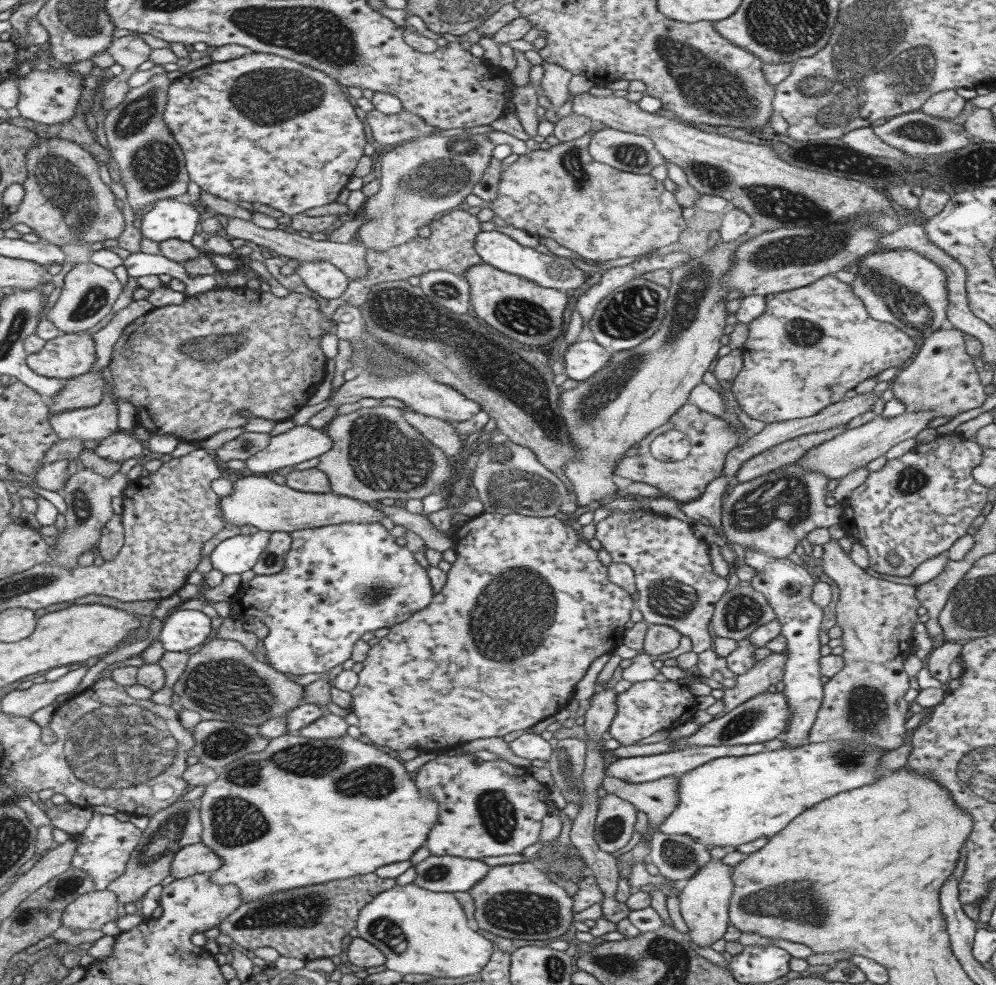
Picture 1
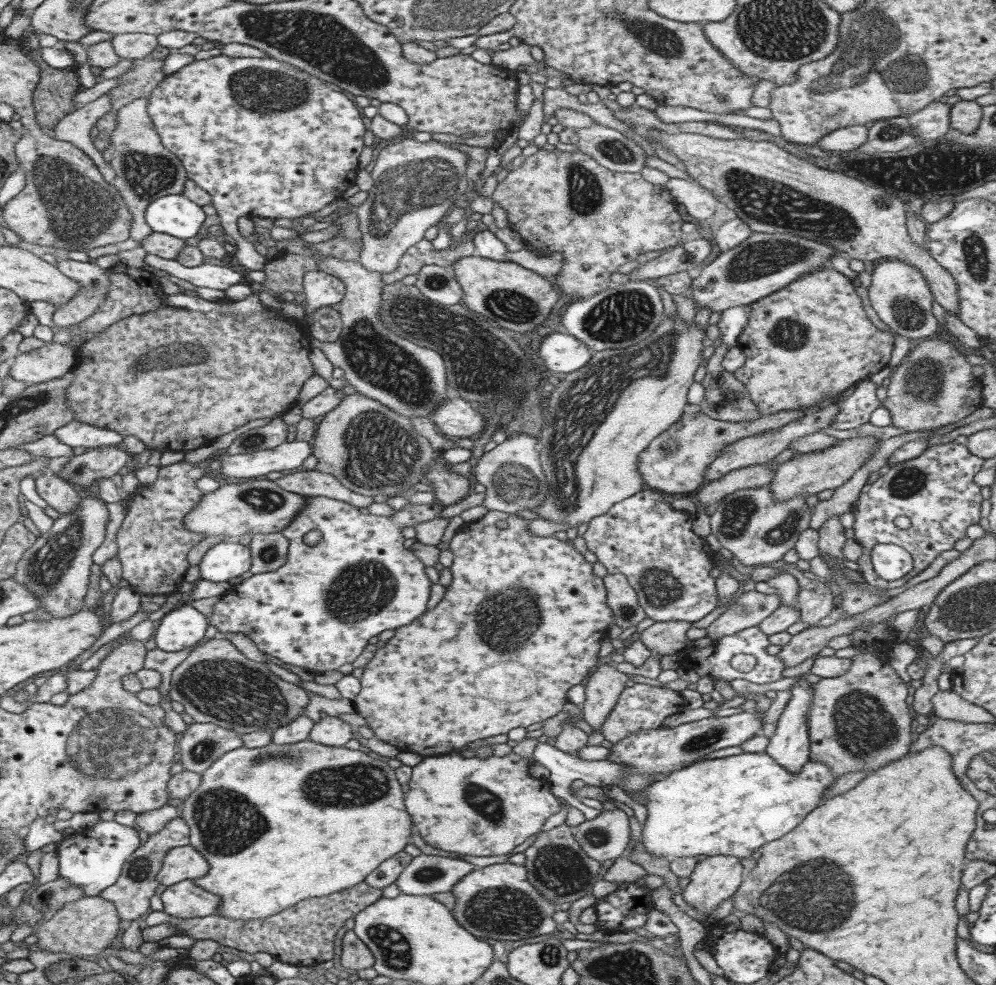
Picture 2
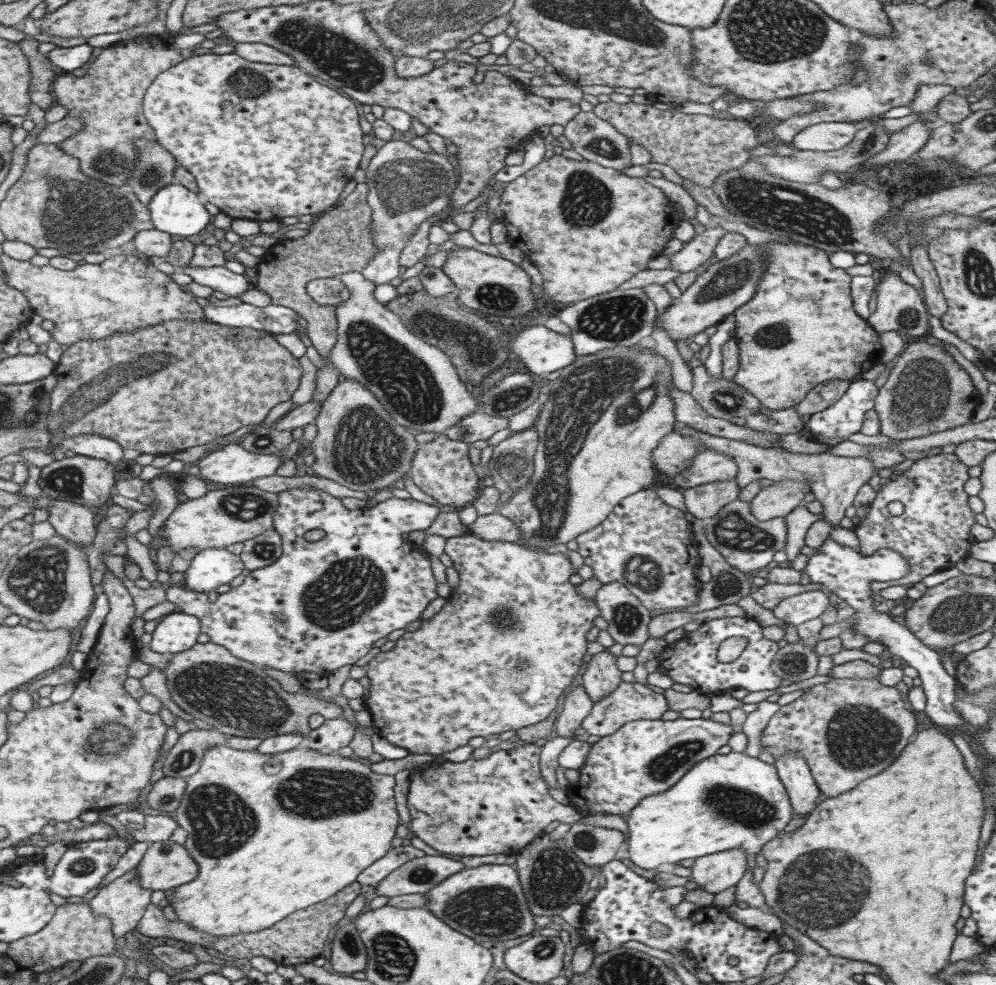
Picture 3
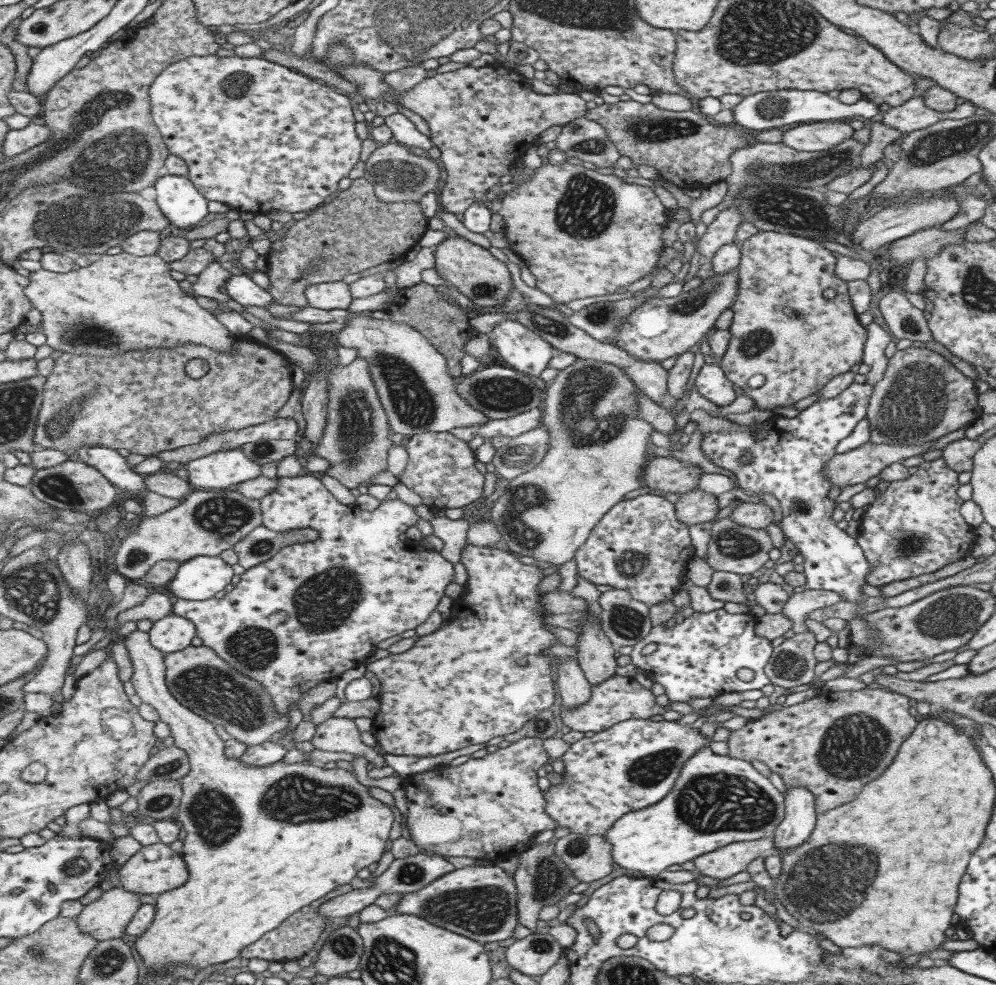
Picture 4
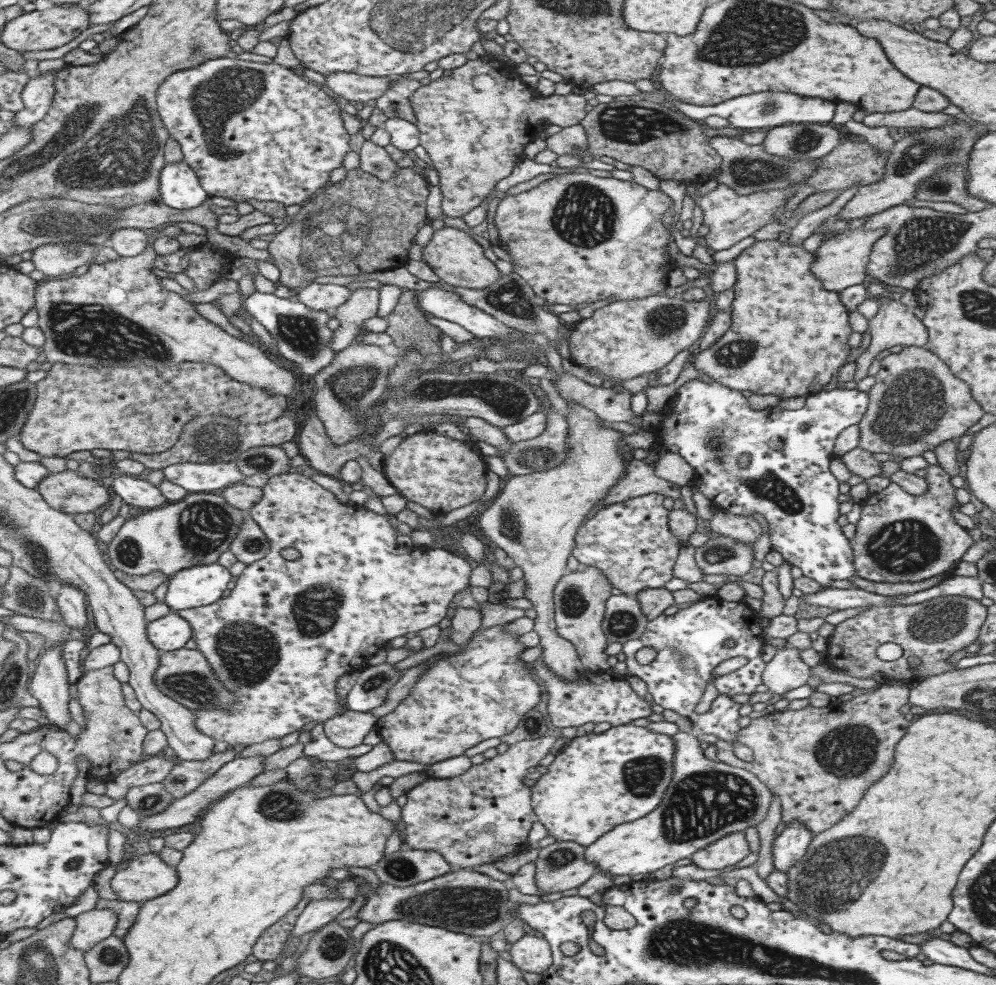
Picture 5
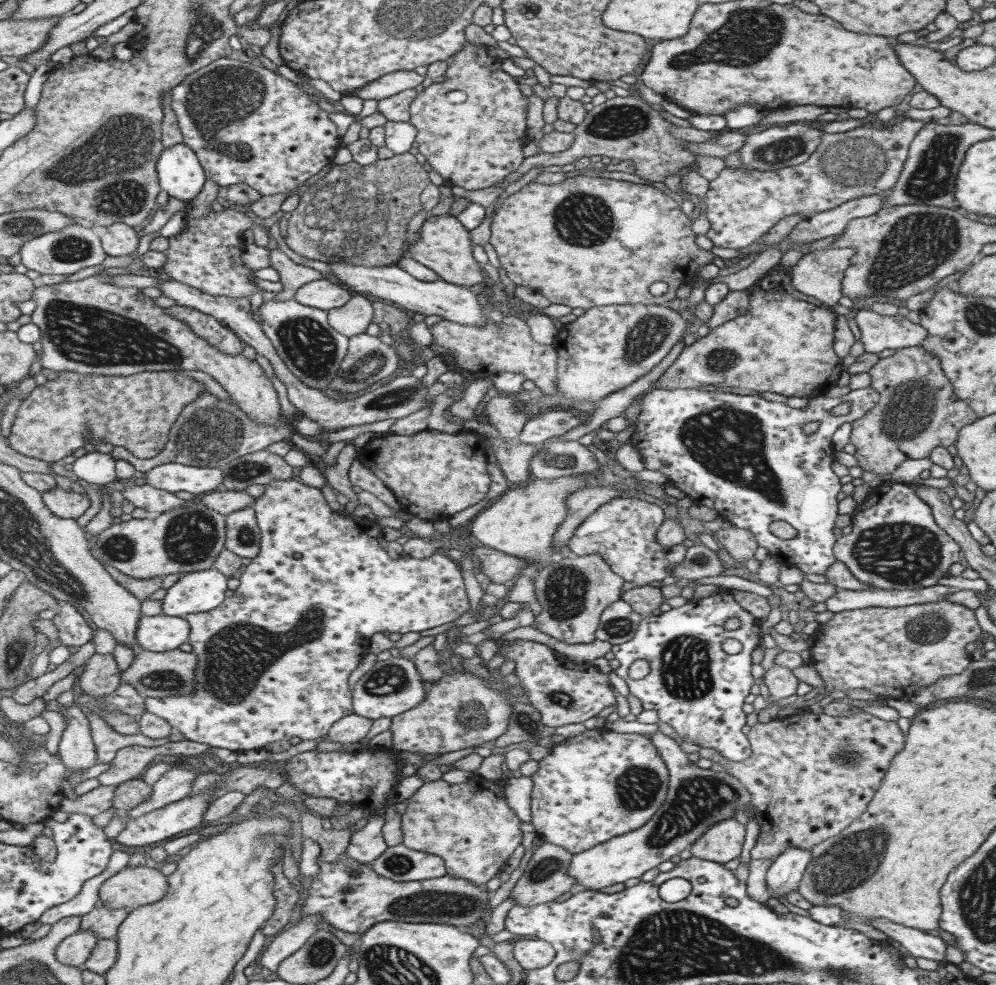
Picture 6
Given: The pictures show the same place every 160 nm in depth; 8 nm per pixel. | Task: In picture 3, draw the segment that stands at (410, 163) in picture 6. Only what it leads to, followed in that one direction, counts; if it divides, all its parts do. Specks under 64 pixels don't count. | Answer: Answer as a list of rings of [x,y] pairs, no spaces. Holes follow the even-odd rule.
[[[356,184],[353,191],[335,206],[320,213],[311,221],[305,236],[279,241],[265,250],[256,264],[257,275],[252,286],[265,292],[274,305],[291,308],[303,317],[307,323],[304,334],[311,341],[313,348],[325,358],[325,364],[316,368],[315,390],[311,400],[323,402],[333,387],[338,383],[340,372],[331,364],[330,350],[336,341],[335,307],[317,304],[307,293],[306,284],[313,279],[337,277],[343,272],[360,272],[375,253],[381,251],[374,244],[370,233],[370,208],[366,203],[367,185]]]

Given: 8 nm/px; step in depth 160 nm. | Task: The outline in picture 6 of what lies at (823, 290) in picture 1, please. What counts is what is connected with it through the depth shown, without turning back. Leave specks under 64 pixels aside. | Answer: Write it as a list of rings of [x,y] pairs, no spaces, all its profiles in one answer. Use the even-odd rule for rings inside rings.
[[[774,267],[774,269],[771,269],[771,271],[767,271],[761,279],[759,279],[753,286],[749,287],[748,291],[748,299],[749,304],[747,306],[747,313],[743,316],[739,316],[737,319],[733,319],[727,322],[724,322],[723,324],[720,324],[719,326],[716,326],[715,328],[712,328],[710,332],[705,335],[704,337],[701,337],[694,341],[693,343],[689,344],[688,346],[684,346],[681,349],[681,352],[679,352],[679,355],[673,360],[673,363],[661,374],[657,380],[646,390],[644,391],[640,396],[642,396],[645,392],[651,392],[655,389],[677,389],[677,388],[697,388],[699,389],[699,386],[705,386],[705,384],[717,384],[717,386],[733,386],[733,388],[749,388],[749,390],[757,390],[757,392],[773,392],[773,394],[782,394],[783,396],[789,397],[789,396],[797,396],[797,398],[809,398],[817,395],[824,395],[830,388],[836,386],[836,380],[839,376],[839,373],[842,371],[843,366],[841,365],[840,358],[837,358],[837,355],[834,353],[834,350],[832,349],[833,344],[833,331],[834,331],[834,320],[837,318],[835,313],[833,312],[832,308],[830,308],[829,305],[825,304],[824,302],[821,302],[820,300],[817,300],[813,297],[805,296],[804,294],[801,294],[801,292],[795,290],[795,288],[792,287],[792,284],[790,283],[790,269],[789,267]]]

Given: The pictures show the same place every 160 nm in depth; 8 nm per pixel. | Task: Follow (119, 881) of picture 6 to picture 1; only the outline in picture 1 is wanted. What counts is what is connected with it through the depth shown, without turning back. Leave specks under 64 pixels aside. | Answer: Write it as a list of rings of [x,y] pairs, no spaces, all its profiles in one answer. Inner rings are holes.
[[[188,844],[174,852],[169,875],[175,880],[185,876],[210,873],[221,866],[222,860],[204,844]]]

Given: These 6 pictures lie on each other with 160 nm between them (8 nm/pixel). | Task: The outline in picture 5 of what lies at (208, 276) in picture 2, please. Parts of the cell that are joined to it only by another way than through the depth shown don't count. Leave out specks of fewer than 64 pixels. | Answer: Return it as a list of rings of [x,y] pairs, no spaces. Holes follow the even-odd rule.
[[[253,292],[244,300],[244,308],[267,332],[269,332],[280,358],[291,362],[299,374],[313,377],[316,372],[325,368],[338,353],[332,351],[330,340],[333,331],[327,327],[331,311],[319,311],[306,308],[299,301],[279,298],[273,293]]]

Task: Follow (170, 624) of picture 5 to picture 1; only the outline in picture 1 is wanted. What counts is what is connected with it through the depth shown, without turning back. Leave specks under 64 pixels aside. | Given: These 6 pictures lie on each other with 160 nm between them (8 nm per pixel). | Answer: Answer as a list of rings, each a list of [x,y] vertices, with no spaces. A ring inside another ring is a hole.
[[[173,610],[163,619],[159,642],[166,652],[184,652],[199,644],[211,634],[210,618],[200,610]]]

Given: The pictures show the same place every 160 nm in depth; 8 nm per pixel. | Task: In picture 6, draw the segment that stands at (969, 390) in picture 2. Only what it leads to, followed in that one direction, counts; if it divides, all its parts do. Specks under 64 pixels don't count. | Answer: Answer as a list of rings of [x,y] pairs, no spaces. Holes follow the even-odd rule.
[[[921,345],[896,349],[891,356],[880,358],[868,373],[870,387],[877,392],[879,400],[867,414],[850,423],[849,435],[849,443],[855,448],[856,466],[862,471],[890,475],[905,460],[928,458],[933,448],[954,444],[959,429],[978,417],[966,402],[955,396],[951,383],[943,374],[939,359]]]

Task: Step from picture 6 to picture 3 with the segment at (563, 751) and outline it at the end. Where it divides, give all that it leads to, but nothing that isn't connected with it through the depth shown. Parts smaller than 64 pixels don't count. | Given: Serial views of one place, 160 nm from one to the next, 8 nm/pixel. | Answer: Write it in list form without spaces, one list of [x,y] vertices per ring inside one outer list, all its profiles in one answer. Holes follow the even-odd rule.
[[[679,717],[674,720],[634,720],[622,724],[610,735],[599,737],[597,742],[590,744],[588,755],[578,768],[579,777],[576,783],[567,786],[566,795],[570,806],[583,815],[617,814],[625,816],[645,796],[663,793],[675,784],[687,770],[696,762],[714,755],[715,751],[724,744],[735,728],[711,719],[685,719]]]

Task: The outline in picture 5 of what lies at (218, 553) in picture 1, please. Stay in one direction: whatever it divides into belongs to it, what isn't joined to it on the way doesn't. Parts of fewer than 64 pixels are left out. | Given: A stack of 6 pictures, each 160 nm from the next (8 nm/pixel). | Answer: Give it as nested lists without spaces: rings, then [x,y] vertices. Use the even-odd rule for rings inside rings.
[[[216,563],[183,568],[168,578],[162,602],[170,612],[207,606],[221,598],[230,580],[227,568]]]

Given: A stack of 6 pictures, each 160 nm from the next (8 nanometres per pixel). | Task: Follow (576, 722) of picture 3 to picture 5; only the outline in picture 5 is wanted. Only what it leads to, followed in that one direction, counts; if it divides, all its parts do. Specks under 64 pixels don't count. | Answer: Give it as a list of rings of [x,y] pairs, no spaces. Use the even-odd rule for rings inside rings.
[[[563,398],[569,406],[569,413],[565,417],[568,424],[566,436],[566,459],[555,468],[545,470],[533,470],[524,475],[512,475],[501,486],[497,494],[485,506],[485,510],[479,516],[479,528],[483,536],[487,537],[495,548],[505,551],[505,554],[513,561],[515,566],[521,568],[525,592],[523,597],[531,603],[535,610],[533,632],[536,632],[541,647],[539,660],[554,674],[562,679],[572,681],[581,676],[583,672],[579,657],[575,648],[557,634],[554,625],[553,588],[559,582],[559,578],[566,573],[567,558],[571,555],[575,534],[581,528],[581,522],[587,513],[606,495],[624,473],[623,457],[617,451],[621,432],[605,427],[599,427],[598,422],[603,422],[594,415],[589,408],[576,404],[570,398]]]

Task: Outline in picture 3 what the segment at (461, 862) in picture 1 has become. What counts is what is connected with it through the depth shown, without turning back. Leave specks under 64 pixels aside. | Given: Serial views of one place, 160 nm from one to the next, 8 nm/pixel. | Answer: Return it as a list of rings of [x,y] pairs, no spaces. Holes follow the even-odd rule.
[[[425,855],[415,857],[392,870],[374,887],[376,896],[424,894],[448,876],[465,867],[457,858]]]

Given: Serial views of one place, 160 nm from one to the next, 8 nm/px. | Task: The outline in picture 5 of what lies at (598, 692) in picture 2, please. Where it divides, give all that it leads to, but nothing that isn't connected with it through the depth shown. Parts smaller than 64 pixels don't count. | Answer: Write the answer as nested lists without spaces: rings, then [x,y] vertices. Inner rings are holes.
[[[580,566],[575,572],[567,570],[555,584],[552,598],[557,634],[575,648],[583,671],[593,673],[609,671],[605,655],[608,640],[603,636],[600,624],[604,617],[604,602],[612,596],[611,584],[597,569]]]

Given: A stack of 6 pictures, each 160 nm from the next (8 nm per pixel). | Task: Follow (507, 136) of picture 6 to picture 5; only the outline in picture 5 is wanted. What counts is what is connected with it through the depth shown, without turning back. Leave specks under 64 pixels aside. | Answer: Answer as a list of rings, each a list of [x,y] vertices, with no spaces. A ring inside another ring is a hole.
[[[491,57],[469,60],[465,62],[463,66],[459,66],[451,71],[449,76],[441,76],[438,80],[433,80],[429,84],[421,85],[420,88],[417,88],[417,90],[413,92],[413,95],[409,98],[409,102],[416,118],[415,125],[418,128],[418,145],[423,147],[423,150],[425,150],[428,156],[427,160],[433,163],[434,170],[439,173],[438,187],[442,192],[440,202],[442,214],[444,214],[445,217],[451,218],[462,217],[466,212],[469,212],[469,210],[483,202],[485,196],[497,185],[497,182],[509,176],[515,165],[522,162],[524,159],[523,146],[528,142],[533,142],[545,125],[555,124],[555,126],[569,127],[578,124],[578,122],[585,117],[585,105],[587,104],[583,95],[577,96],[572,93],[567,94],[567,96],[556,96],[554,94],[547,97],[540,96],[533,88],[522,84],[520,76],[513,70],[513,65],[496,61]]]

